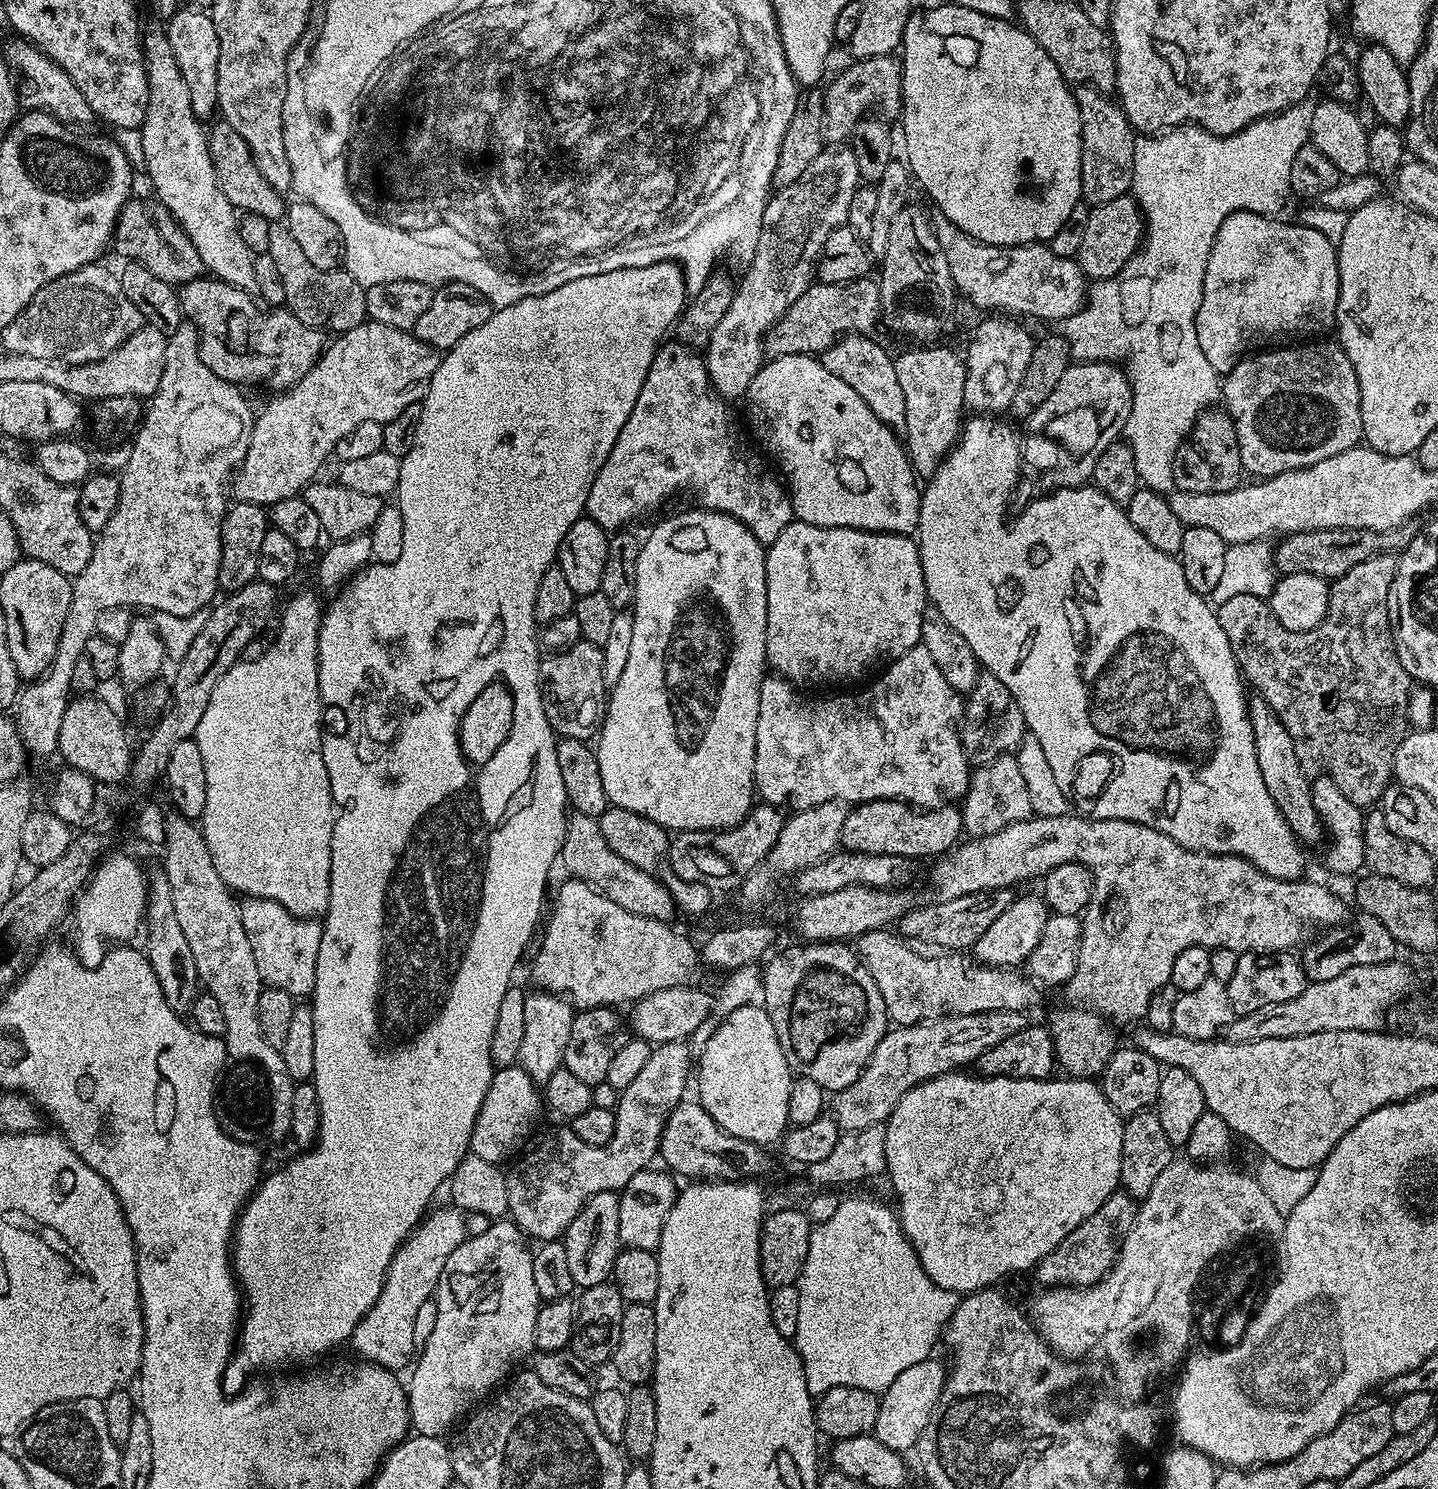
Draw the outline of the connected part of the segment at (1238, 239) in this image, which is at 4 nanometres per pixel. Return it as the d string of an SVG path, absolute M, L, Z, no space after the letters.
M1235 212L1222 222L1222 226L1216 235L1214 246L1210 250L1210 258L1206 266L1206 278L1202 290L1202 302L1198 306L1196 315L1196 329L1198 330L1198 346L1202 346L1202 354L1210 361L1210 366L1221 374L1234 370L1234 366L1253 350L1259 349L1271 336L1300 336L1296 338L1320 338L1323 332L1331 333L1336 326L1336 311L1338 310L1338 290L1340 279L1338 278L1338 258L1336 257L1337 245L1332 244L1316 228L1307 228L1304 224L1287 224L1284 218L1263 216L1257 212Z

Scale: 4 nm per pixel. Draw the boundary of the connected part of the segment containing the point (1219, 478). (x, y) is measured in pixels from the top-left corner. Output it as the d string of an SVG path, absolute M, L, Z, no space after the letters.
M1205 410L1200 413L1191 432L1184 438L1174 462L1170 465L1174 474L1174 485L1180 490L1203 490L1225 492L1234 490L1240 480L1240 451L1242 445L1236 437L1234 422L1227 411Z

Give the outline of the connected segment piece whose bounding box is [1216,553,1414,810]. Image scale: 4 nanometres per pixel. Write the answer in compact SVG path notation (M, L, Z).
M1379 553L1377 556L1370 557L1359 563L1358 566L1354 566L1353 569L1346 571L1346 574L1342 574L1341 577L1333 579L1328 594L1328 613L1321 624L1314 626L1314 630L1306 630L1305 632L1286 630L1286 626L1282 626L1282 622L1278 622L1278 618L1274 618L1272 607L1268 605L1267 599L1254 594L1234 594L1234 598L1226 598L1226 602L1222 602L1216 608L1216 617L1222 626L1222 630L1226 630L1226 638L1230 642L1236 665L1240 667L1243 679L1251 687L1252 684L1256 687L1253 689L1266 701L1270 706L1270 710L1274 710L1274 714L1278 714L1282 726L1286 726L1286 734L1290 734L1290 738L1294 738L1294 754L1298 754L1298 762L1304 773L1310 778L1322 775L1329 776L1338 786L1338 790L1342 790L1342 794L1346 794L1346 798L1350 798L1350 802L1354 802L1361 810L1375 805L1387 790L1388 785L1393 783L1394 754L1410 731L1408 703L1410 702L1414 681L1412 677L1406 674L1402 662L1398 662L1396 639L1392 636L1393 617L1390 615L1392 583L1396 577L1396 561L1397 557L1395 555Z

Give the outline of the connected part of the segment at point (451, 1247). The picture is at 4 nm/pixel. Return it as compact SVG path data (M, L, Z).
M455 1206L447 1207L434 1208L392 1256L382 1292L374 1306L359 1320L350 1341L350 1347L363 1361L393 1370L401 1370L411 1363L418 1346L414 1342L414 1325L419 1307L435 1295L447 1259L468 1237L465 1215Z

